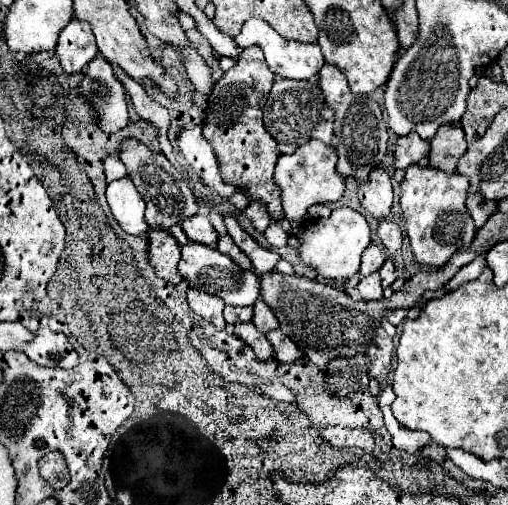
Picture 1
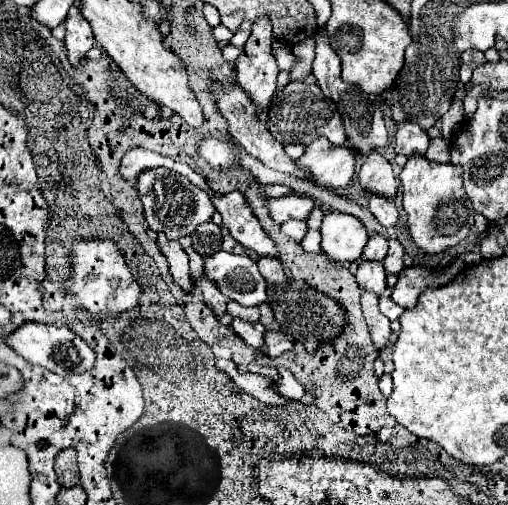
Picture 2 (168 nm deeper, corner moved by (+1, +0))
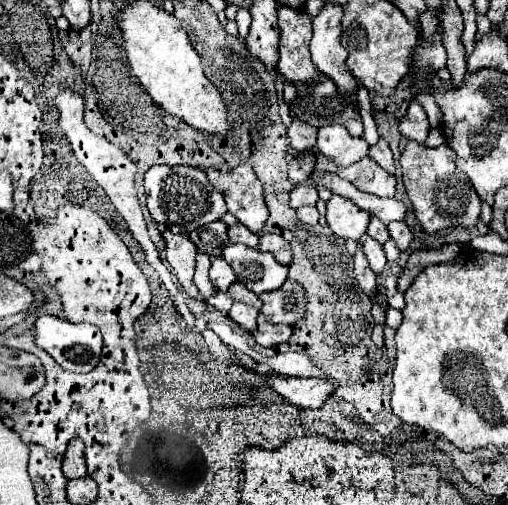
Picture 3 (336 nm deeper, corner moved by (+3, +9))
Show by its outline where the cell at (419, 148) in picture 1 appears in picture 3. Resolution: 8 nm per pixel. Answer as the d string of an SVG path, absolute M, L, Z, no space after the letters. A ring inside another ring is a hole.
M412 100L410 106L408 106L406 116L400 120L400 134L406 136L406 138L410 138L410 140L416 140L416 142L424 144L428 132L430 132L428 116L426 116L422 104L416 102L416 100Z

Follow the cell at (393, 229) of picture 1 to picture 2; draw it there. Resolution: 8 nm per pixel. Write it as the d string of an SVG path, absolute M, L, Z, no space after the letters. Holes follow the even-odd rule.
M370 195L368 203L370 203L372 215L378 219L378 223L380 223L382 227L390 229L390 227L396 225L396 221L398 221L398 211L396 211L396 207L394 207L394 203L392 203L390 199Z

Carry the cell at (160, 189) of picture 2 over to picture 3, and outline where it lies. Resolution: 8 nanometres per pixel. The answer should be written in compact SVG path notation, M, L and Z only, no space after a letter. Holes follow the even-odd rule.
M152 166L144 174L144 188L146 188L146 204L150 210L150 216L158 224L164 224L174 234L188 234L200 226L220 220L228 212L222 192L210 186L206 172L200 168Z

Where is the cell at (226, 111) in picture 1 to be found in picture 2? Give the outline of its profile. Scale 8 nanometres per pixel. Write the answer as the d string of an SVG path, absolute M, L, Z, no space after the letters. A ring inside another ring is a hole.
M260 17L254 27L252 27L252 35L248 37L238 61L236 61L236 83L238 87L250 97L252 105L256 107L256 115L260 115L262 111L266 111L274 91L276 91L276 77L278 77L278 67L276 61L272 57L272 25L266 17Z

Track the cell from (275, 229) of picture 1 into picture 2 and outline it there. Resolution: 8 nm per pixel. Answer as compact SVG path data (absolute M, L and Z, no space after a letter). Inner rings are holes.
M288 221L288 223L282 223L280 229L282 229L288 237L292 237L294 241L302 241L304 233L308 231L308 227L306 227L304 221Z

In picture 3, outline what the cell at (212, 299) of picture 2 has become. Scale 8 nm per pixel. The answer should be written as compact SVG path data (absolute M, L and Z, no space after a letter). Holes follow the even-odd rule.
M222 256L214 258L214 262L212 262L212 268L210 268L210 280L212 280L214 286L218 286L220 290L228 290L228 286L236 282L234 270L230 268L230 264L228 264Z

